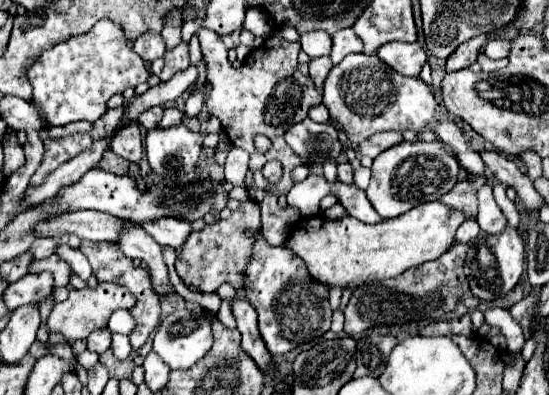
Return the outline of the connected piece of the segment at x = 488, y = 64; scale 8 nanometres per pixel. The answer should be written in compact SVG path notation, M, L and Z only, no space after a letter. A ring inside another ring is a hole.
M478 55L478 63L480 63L480 67L482 67L484 73L494 73L494 71L498 71L498 69L504 69L504 67L508 65L508 59L498 59L498 61L494 61L494 59L488 59L488 57L484 57L484 55Z

